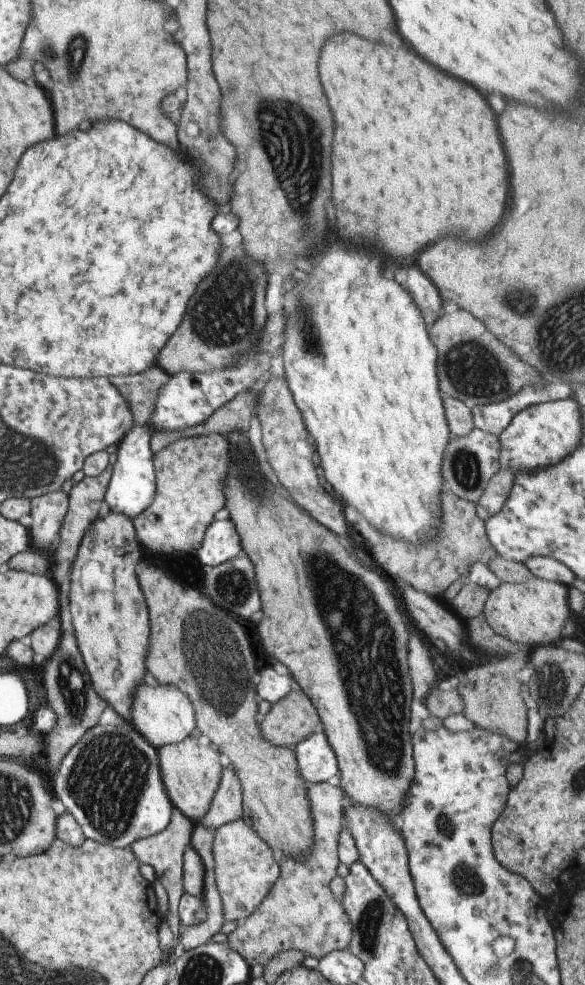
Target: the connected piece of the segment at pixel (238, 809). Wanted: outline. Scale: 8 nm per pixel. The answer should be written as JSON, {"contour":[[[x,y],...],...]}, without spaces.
{"contour":[[[227,765],[223,768],[220,784],[210,808],[200,821],[206,828],[217,830],[226,822],[242,819],[243,799],[240,780],[234,768]]]}

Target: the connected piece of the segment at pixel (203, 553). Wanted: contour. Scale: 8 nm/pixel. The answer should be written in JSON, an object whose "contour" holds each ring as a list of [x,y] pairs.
{"contour":[[[213,520],[206,529],[200,548],[195,556],[206,569],[225,563],[242,553],[242,540],[234,522]]]}

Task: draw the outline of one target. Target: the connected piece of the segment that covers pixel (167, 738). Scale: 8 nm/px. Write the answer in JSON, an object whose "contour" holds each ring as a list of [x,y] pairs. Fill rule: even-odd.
{"contour":[[[142,680],[136,686],[134,702],[130,708],[130,724],[156,749],[170,744],[178,744],[183,738],[196,732],[197,712],[194,712],[193,701],[174,684],[159,684],[154,686]]]}

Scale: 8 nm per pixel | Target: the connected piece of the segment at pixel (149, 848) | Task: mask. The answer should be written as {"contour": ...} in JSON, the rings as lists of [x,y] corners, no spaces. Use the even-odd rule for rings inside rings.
{"contour":[[[174,807],[170,824],[160,834],[150,836],[150,838],[143,838],[142,840],[137,839],[130,846],[136,858],[140,860],[140,863],[148,864],[154,868],[158,882],[166,889],[169,902],[169,916],[174,933],[177,925],[180,923],[179,902],[185,893],[183,890],[183,856],[186,849],[191,846],[191,838],[195,825],[195,822],[190,820],[181,810]]]}

